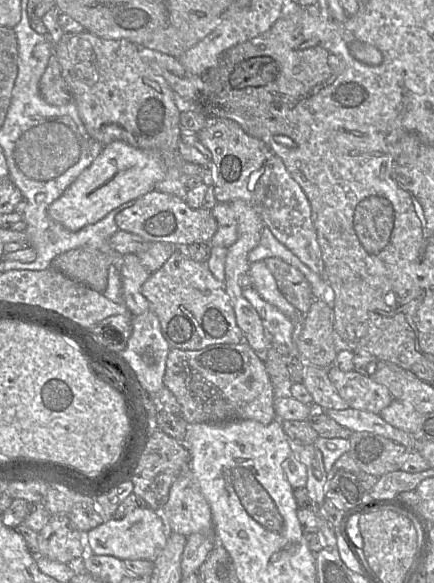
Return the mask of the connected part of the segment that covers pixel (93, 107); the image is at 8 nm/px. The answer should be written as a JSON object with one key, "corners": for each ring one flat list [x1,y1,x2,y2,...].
{"corners":[[84,30,64,32,54,44,54,55,88,134,103,146,120,140,136,148,157,150,165,163,166,174,154,190,184,199,188,188,182,176,185,161,178,147,180,111,174,102,174,91,141,58,140,48,145,47,125,39,101,38]]}

